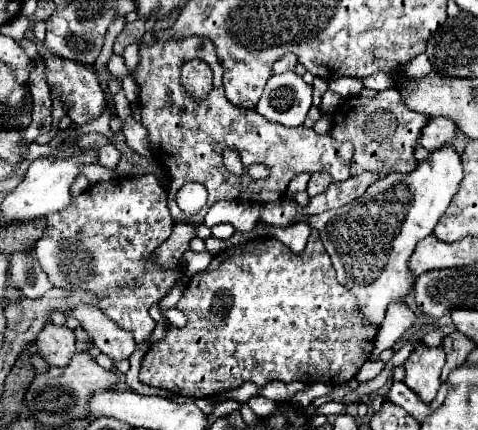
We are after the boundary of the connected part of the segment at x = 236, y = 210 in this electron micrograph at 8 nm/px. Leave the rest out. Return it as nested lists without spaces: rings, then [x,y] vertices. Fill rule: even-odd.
[[[217,201],[205,217],[205,225],[231,223],[237,231],[251,231],[259,221],[259,205],[245,201]]]

